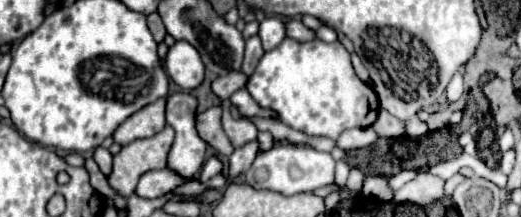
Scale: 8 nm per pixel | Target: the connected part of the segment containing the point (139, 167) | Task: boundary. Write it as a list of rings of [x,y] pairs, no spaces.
[[[165,125],[163,131],[149,139],[131,141],[113,157],[109,185],[123,197],[129,197],[135,191],[135,185],[143,173],[167,167],[167,153],[171,145],[173,129],[169,125]]]

